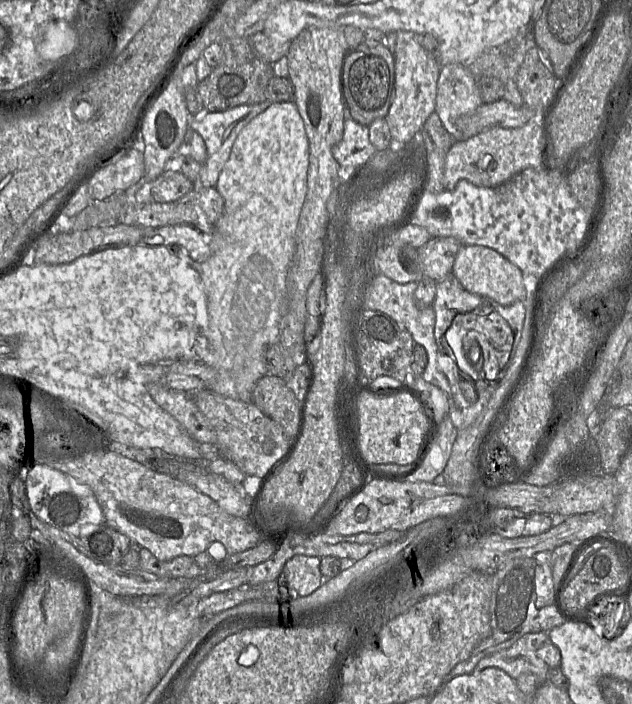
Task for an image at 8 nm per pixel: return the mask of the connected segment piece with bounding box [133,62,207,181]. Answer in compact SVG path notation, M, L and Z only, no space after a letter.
M195 62L178 67L163 92L146 113L141 133L133 148L143 152L145 179L152 181L171 166L171 160L180 152L186 152L199 164L207 159L206 145L201 136L190 129L191 114L188 111L185 93L196 89L198 78Z

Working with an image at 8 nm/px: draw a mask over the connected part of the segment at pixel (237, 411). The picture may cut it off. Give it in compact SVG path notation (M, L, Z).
M208 390L194 392L191 397L215 430L216 446L220 454L232 461L245 475L259 477L260 482L263 482L286 457L289 439L283 429L252 402L229 398Z

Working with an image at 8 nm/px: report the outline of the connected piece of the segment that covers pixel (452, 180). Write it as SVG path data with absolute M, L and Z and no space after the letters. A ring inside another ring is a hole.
M539 120L517 128L492 127L465 141L454 142L446 154L444 190L453 190L460 180L479 187L499 186L525 169L541 167L545 145L546 136Z

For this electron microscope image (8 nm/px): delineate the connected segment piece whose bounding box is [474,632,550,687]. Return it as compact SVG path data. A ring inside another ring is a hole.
M533 632L513 637L504 643L485 649L483 657L474 668L474 673L486 668L498 668L513 679L523 673L532 673L538 678L539 687L547 680L550 665L538 656L538 649L549 641L546 632Z

